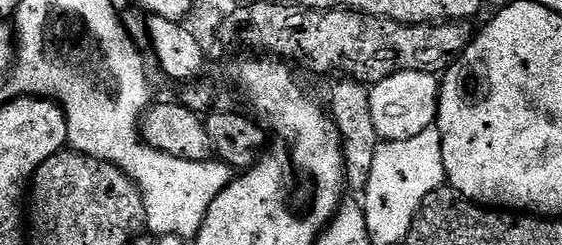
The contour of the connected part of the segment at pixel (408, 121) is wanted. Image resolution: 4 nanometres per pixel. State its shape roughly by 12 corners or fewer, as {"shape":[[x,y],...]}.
{"shape":[[401,72],[370,87],[385,142],[432,129],[434,74]]}

